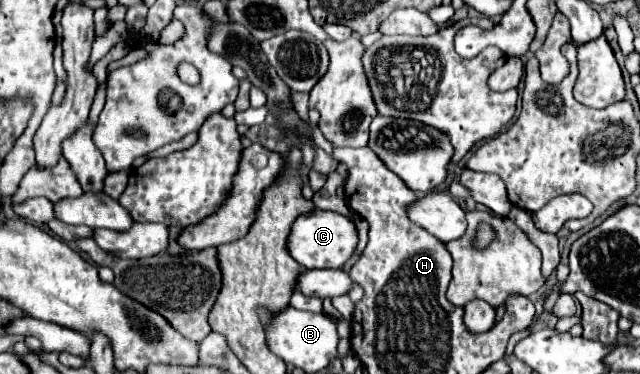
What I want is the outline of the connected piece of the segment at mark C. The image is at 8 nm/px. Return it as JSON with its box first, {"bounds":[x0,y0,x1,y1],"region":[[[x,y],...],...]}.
{"bounds":[288,210,358,268],"region":[[[314,210],[308,212],[292,224],[292,232],[288,234],[288,254],[302,266],[302,268],[340,268],[354,252],[358,244],[358,232],[356,226],[342,214],[326,212],[326,210]]]}

